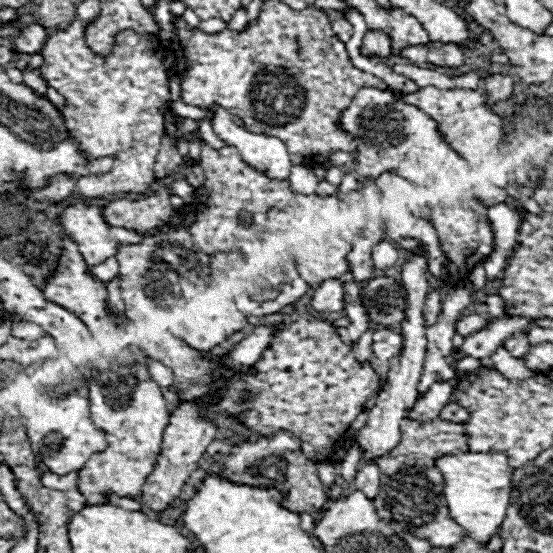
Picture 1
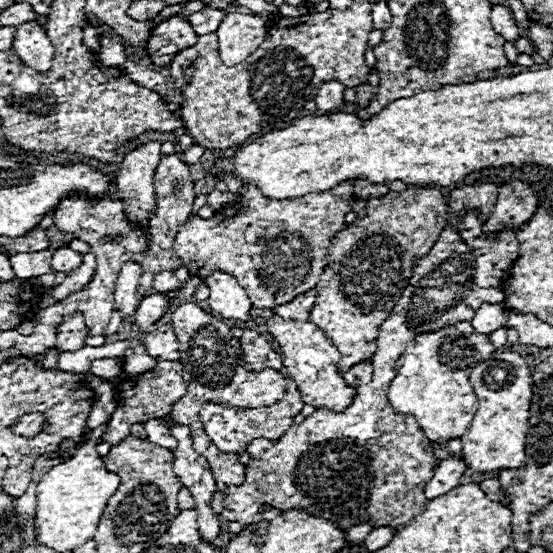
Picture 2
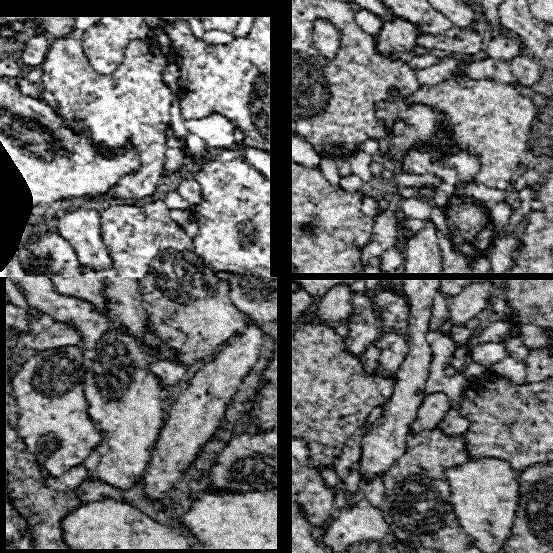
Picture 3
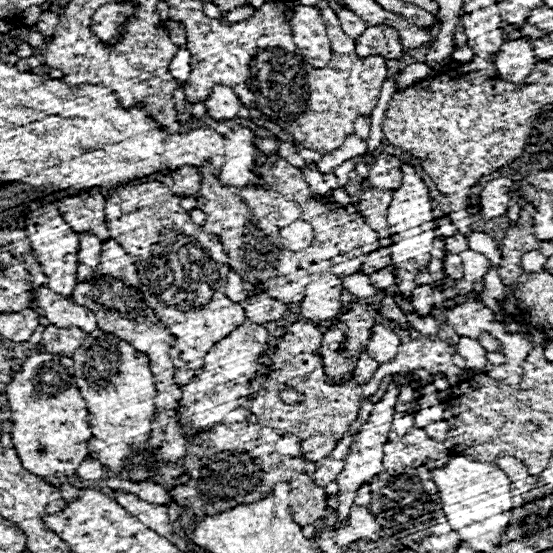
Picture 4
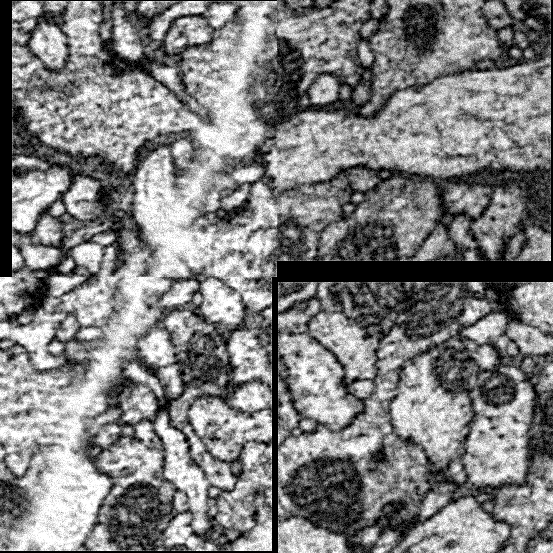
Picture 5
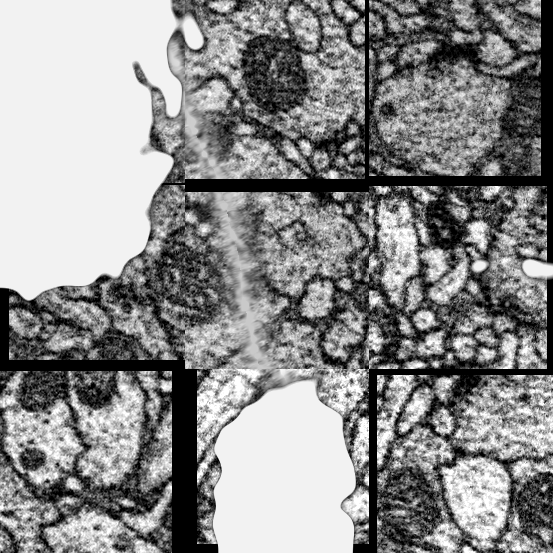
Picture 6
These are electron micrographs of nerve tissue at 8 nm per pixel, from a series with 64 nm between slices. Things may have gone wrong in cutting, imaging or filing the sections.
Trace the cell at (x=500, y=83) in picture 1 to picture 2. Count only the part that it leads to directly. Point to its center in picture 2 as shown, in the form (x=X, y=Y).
(x=29, y=43)

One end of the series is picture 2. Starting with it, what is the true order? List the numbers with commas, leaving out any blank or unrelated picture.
2, 5, 4, 6, 3, 1

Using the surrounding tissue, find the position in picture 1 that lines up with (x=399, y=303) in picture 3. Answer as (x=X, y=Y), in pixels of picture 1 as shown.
(x=393, y=296)

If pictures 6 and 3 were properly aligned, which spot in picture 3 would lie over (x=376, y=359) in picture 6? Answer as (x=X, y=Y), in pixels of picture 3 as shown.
(x=401, y=369)

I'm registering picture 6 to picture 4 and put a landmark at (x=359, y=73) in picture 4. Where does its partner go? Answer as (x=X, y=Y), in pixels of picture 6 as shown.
(x=352, y=60)

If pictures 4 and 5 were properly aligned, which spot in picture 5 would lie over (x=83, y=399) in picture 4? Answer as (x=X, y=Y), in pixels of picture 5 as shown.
(x=467, y=412)

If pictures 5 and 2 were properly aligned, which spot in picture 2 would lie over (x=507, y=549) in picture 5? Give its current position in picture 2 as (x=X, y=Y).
(x=509, y=536)

